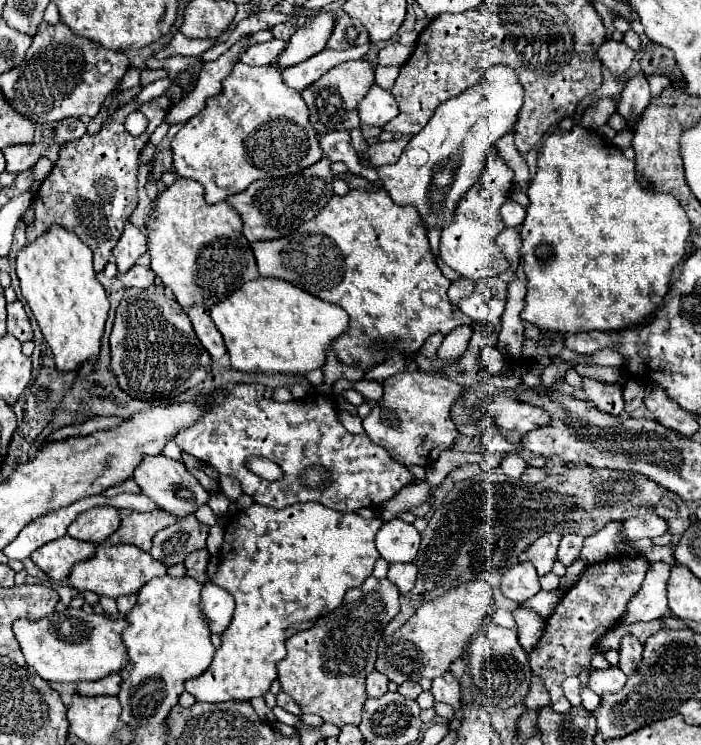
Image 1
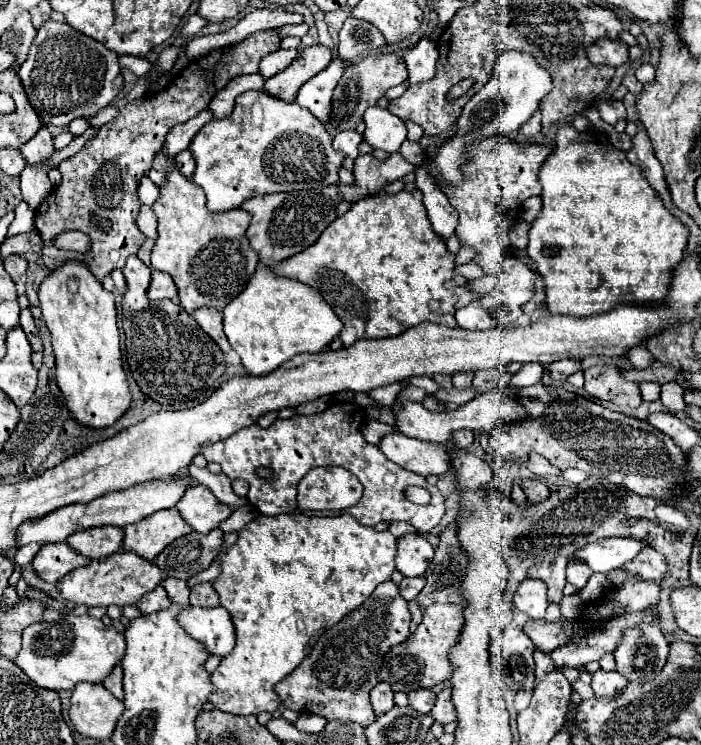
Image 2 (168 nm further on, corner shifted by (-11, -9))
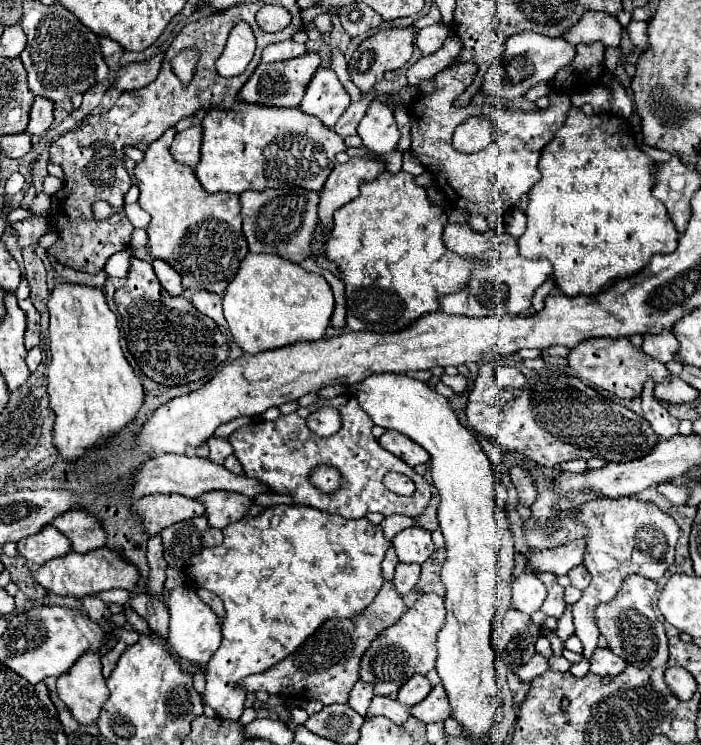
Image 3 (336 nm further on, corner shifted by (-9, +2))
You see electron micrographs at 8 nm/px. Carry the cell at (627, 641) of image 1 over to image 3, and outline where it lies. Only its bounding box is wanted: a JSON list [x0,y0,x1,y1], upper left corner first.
[594,576,668,666]

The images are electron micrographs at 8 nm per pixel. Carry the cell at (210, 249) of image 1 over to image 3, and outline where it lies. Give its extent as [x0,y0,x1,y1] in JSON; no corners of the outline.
[134,128,248,294]

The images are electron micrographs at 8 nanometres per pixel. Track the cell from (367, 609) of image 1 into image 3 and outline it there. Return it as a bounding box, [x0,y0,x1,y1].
[242,582,406,706]

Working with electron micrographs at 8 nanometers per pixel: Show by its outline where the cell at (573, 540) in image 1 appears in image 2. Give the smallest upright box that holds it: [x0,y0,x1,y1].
[568,563,592,589]

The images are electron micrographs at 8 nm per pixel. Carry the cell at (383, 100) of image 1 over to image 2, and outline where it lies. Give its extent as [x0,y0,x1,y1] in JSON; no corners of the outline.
[364,105,408,153]

